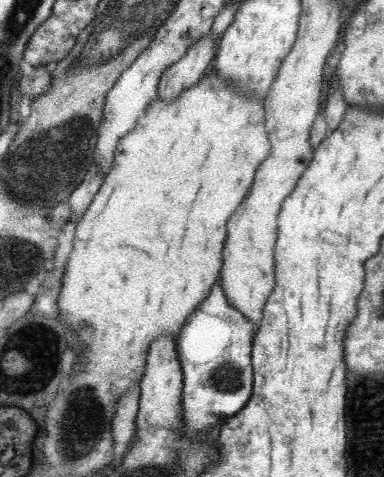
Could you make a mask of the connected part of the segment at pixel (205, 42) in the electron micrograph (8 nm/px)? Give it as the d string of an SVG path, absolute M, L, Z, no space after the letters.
M212 32L204 33L199 41L190 45L184 55L160 73L156 94L162 101L172 101L186 87L196 85L196 81L209 71L217 52L217 42L211 39Z

